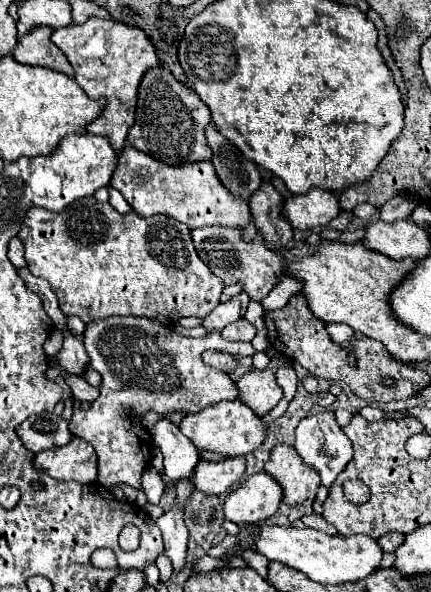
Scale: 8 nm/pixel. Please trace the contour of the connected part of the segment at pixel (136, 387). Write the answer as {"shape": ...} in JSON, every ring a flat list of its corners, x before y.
{"shape":[[109,317,87,325,85,349,91,359,91,367,95,367,95,371,99,371,103,377,101,395,97,401,91,403,89,409,73,413,69,421,69,431,75,437,81,437,93,445,99,465,97,481,101,485,107,485,109,489,113,489,115,485,129,485,141,489,141,475,151,461,151,435,139,421,139,417,145,411,187,415,197,413,223,399,239,399,233,379,219,369,205,367,201,359,201,353,205,349,233,349,233,347,237,349,237,343,223,341,217,331,209,331,205,337,185,337,179,333,171,333,159,321,149,321,143,317]]}

